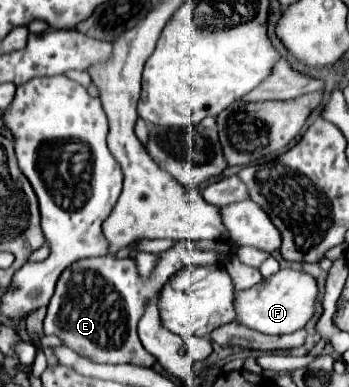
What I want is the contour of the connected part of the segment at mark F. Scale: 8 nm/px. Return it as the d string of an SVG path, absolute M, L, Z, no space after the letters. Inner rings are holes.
M284 268L272 274L270 278L264 278L260 284L248 290L236 292L236 298L234 298L236 320L234 322L262 334L290 334L304 328L306 322L312 318L316 296L318 296L318 286L310 274L302 270Z

